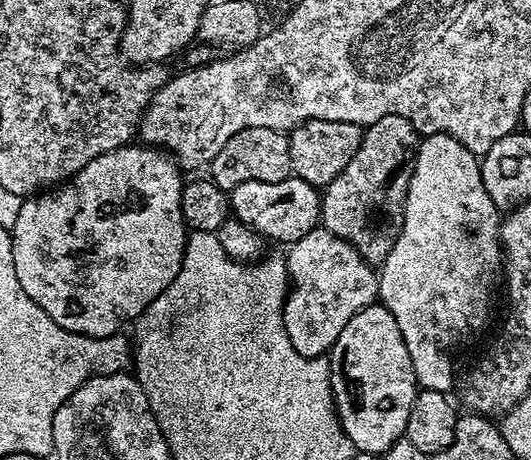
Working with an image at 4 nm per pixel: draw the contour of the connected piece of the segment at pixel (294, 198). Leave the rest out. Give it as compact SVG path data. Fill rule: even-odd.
M292 174L281 182L241 182L229 193L231 216L263 237L282 246L296 244L312 232L321 220L321 192L300 176Z

